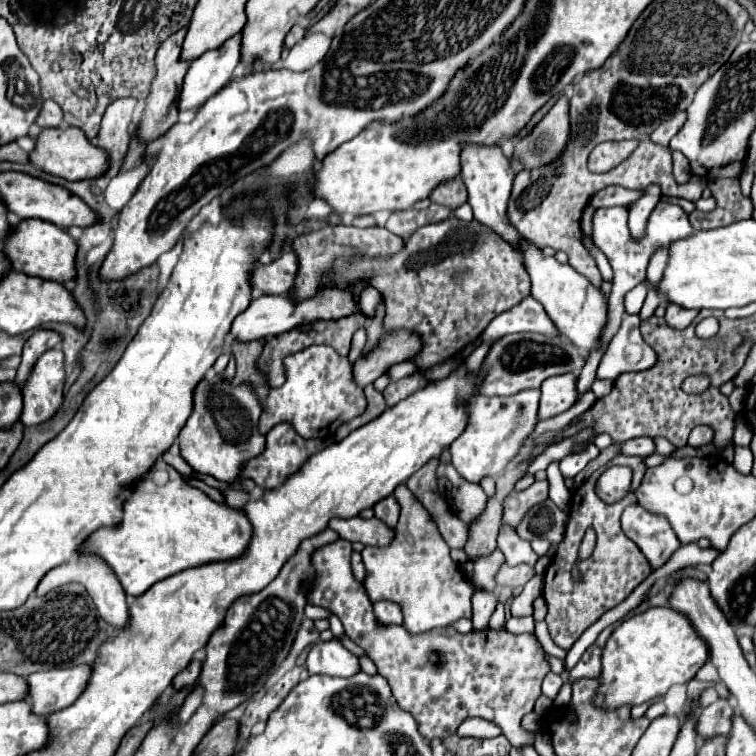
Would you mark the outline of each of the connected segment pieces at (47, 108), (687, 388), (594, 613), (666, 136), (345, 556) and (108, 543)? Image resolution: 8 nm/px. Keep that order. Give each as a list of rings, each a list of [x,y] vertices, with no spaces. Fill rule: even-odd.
[[[47,99],[47,101],[43,101],[43,107],[41,107],[41,113],[39,113],[39,117],[37,117],[37,125],[39,127],[59,127],[61,125],[61,117],[63,117],[63,111],[61,111],[61,107],[55,103],[55,101],[51,101],[51,99]]]
[[[695,375],[688,377],[683,385],[682,389],[686,393],[703,393],[709,387],[709,377],[705,375]]]
[[[617,455],[607,463],[607,467],[609,465],[631,465],[633,467],[633,489],[631,489],[631,493],[627,497],[623,497],[621,501],[613,503],[613,505],[601,505],[601,499],[595,495],[595,483],[597,483],[597,477],[601,475],[603,469],[597,469],[587,479],[587,483],[583,483],[575,491],[565,537],[559,543],[557,553],[555,553],[551,565],[547,567],[545,575],[543,575],[543,597],[549,605],[549,613],[545,617],[547,627],[549,627],[549,635],[559,647],[563,647],[567,651],[581,637],[585,627],[593,625],[605,611],[619,605],[653,571],[651,563],[645,559],[641,549],[621,529],[621,513],[625,511],[625,507],[629,507],[637,501],[635,489],[641,485],[641,479],[647,471],[645,457]],[[587,527],[595,529],[597,545],[595,545],[595,551],[591,553],[591,557],[587,557],[585,561],[579,563],[581,579],[575,581],[573,575],[571,575],[571,569],[577,563],[579,545],[581,545],[581,539],[583,539]]]
[[[677,113],[675,117],[671,117],[671,119],[667,119],[667,121],[663,121],[655,131],[653,131],[653,143],[659,143],[659,145],[663,145],[663,147],[669,147],[669,141],[671,141],[671,137],[679,131],[679,127],[683,125],[683,121],[685,121],[685,113]]]
[[[337,539],[313,551],[311,563],[315,573],[305,581],[309,603],[341,619],[347,637],[355,641],[375,663],[377,671],[387,677],[399,707],[415,717],[419,733],[425,739],[447,739],[465,719],[481,717],[497,723],[512,746],[534,745],[535,735],[521,729],[519,723],[523,715],[533,711],[541,695],[541,681],[549,673],[535,635],[515,635],[507,631],[507,627],[459,633],[453,625],[409,635],[401,625],[381,627],[381,623],[373,619],[373,603],[363,583],[353,577],[351,543],[347,539]]]
[[[159,459],[149,469],[149,473],[143,475],[139,483],[133,483],[133,487],[129,489],[129,497],[123,503],[123,521],[119,525],[101,527],[93,531],[81,543],[79,553],[103,559],[113,569],[113,573],[117,575],[127,595],[143,595],[153,583],[169,575],[175,575],[183,569],[211,563],[211,561],[239,557],[247,549],[249,537],[251,537],[251,525],[239,509],[231,509],[227,505],[215,503],[201,489],[185,483],[183,477],[171,465]]]

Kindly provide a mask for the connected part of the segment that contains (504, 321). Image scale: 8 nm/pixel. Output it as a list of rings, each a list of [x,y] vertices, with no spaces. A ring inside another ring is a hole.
[[[533,297],[523,299],[513,309],[497,315],[487,329],[481,333],[481,343],[491,343],[507,333],[545,333],[545,335],[559,335],[557,327],[545,313],[539,301]]]

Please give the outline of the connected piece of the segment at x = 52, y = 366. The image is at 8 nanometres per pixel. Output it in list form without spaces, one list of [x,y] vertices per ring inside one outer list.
[[[59,347],[45,351],[33,365],[29,379],[25,381],[23,393],[23,425],[39,425],[55,415],[63,401],[65,365],[63,351]]]

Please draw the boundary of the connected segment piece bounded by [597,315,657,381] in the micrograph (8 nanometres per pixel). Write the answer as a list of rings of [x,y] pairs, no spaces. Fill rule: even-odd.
[[[626,315],[615,337],[609,343],[597,371],[597,379],[615,381],[621,373],[643,371],[655,365],[657,355],[645,343],[640,332],[639,315]]]

